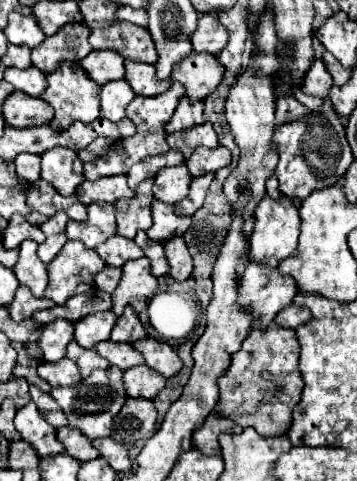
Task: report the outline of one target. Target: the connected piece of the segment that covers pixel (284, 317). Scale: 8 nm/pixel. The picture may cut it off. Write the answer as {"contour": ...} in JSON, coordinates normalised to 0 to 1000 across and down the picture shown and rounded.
{"contour":[[[832,632],[793,640],[770,661],[770,669],[793,682],[838,682],[843,674],[866,674],[866,665],[871,665],[871,644]]]}

